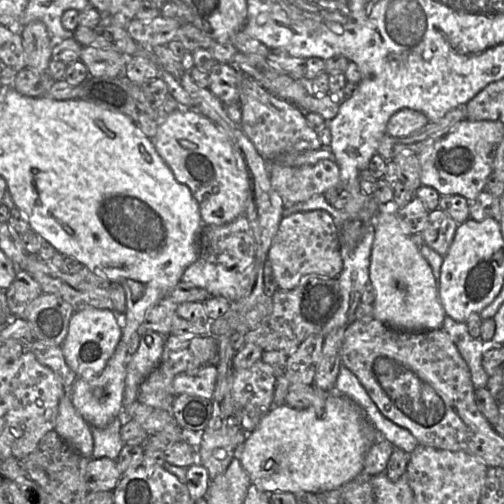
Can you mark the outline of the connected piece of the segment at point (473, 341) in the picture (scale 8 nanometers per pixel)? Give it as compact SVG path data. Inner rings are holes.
M448 316L443 321L442 329L448 333L467 363L475 389L486 388L489 376L483 369L482 358L486 350L494 348L494 345L485 343L481 338L473 338L467 323L457 322Z

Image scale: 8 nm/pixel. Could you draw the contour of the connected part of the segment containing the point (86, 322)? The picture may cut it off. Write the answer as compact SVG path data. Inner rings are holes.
M87 307L72 315L68 334L62 344L67 364L78 375L96 376L105 368L114 354L122 336L118 315L109 309Z

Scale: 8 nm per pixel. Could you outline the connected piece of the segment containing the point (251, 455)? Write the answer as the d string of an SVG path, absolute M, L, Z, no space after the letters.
M335 394L326 399L324 412L321 415L317 414L314 408L295 409L286 404L273 406L262 418L258 427L254 431L248 432L240 460L244 470L251 480L251 483L255 484L261 491L264 491L268 495L275 492L291 492L293 494L305 494L307 492L325 493L340 488L342 485L351 481L363 471L364 459L369 449L375 442L377 442L378 439L383 438L380 437L378 430L370 422L364 409L350 397L344 394Z

